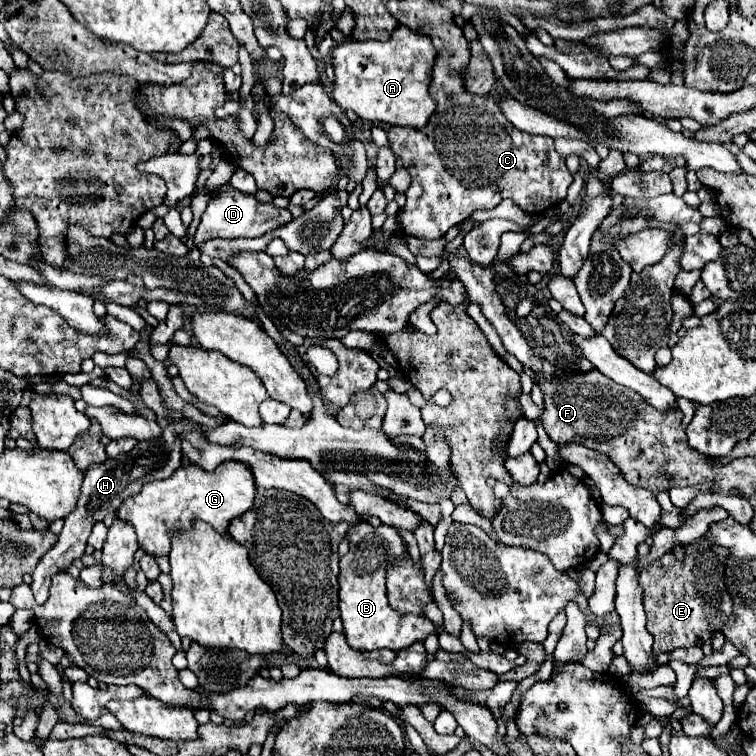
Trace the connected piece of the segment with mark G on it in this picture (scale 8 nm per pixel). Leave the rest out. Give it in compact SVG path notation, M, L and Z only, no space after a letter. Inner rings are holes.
M225 462L213 472L205 472L199 466L187 464L177 468L165 480L147 482L141 492L123 500L117 508L117 518L129 522L135 528L139 548L151 556L169 556L171 536L179 530L187 530L193 520L203 520L211 524L217 532L227 534L227 524L231 518L245 514L255 500L253 474L245 464Z

